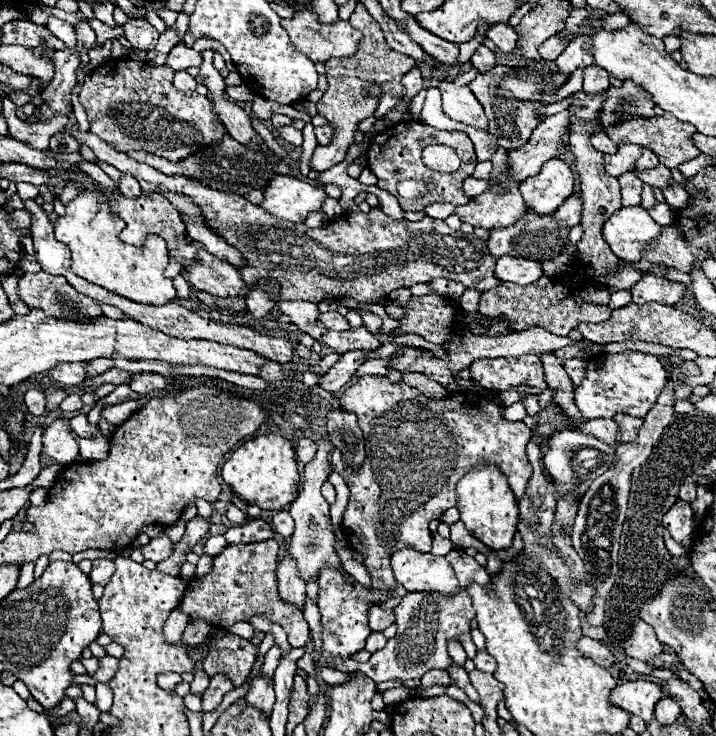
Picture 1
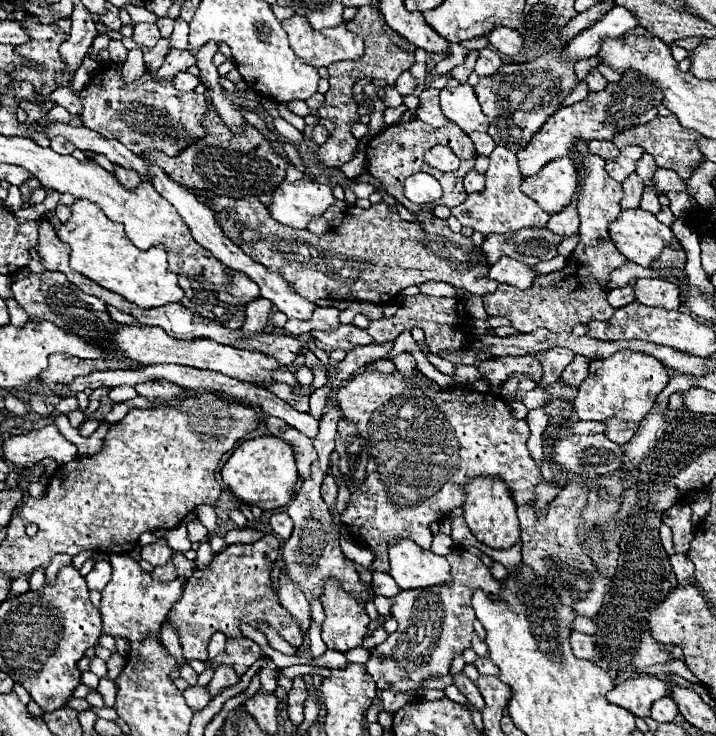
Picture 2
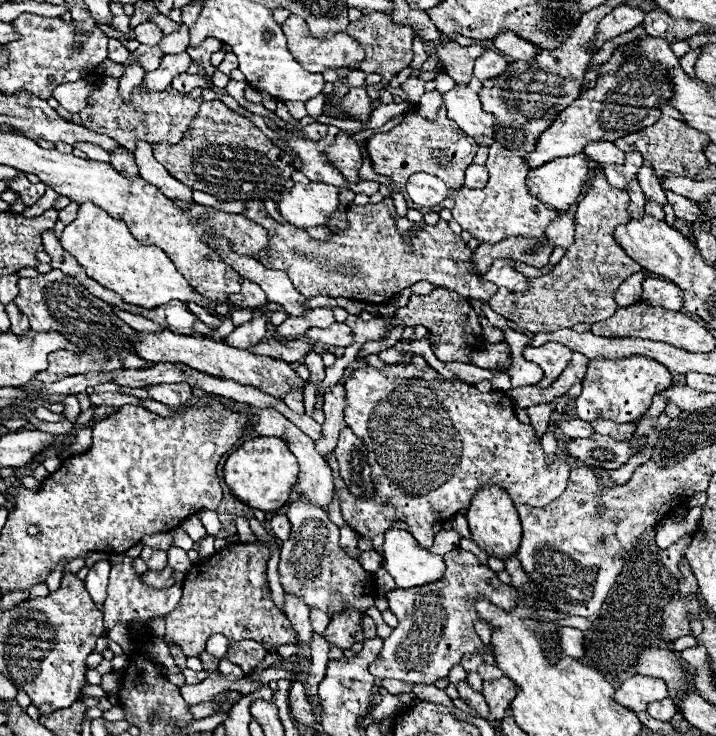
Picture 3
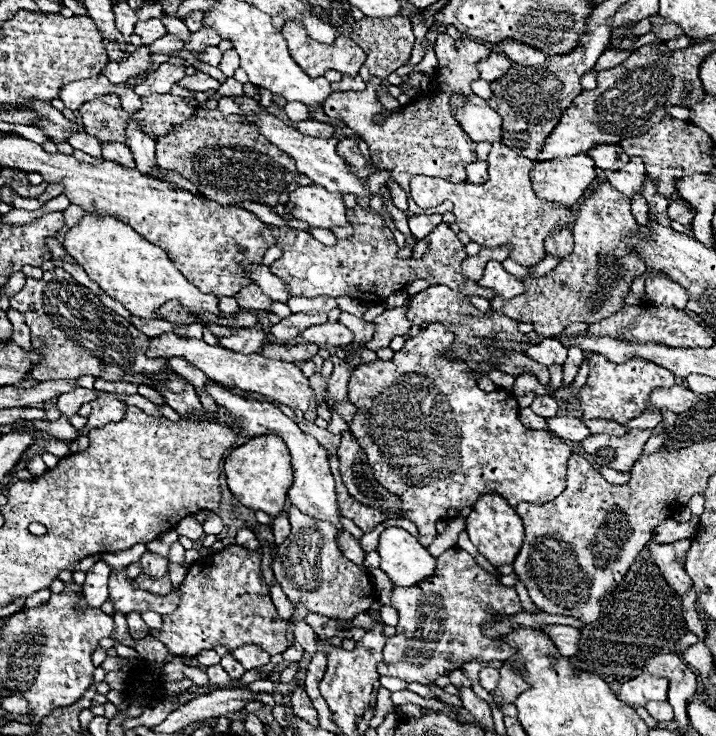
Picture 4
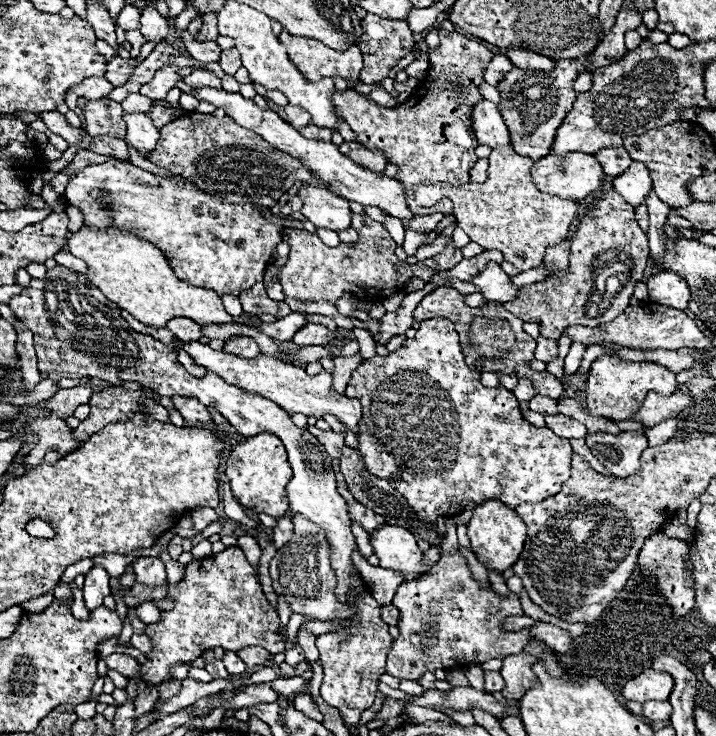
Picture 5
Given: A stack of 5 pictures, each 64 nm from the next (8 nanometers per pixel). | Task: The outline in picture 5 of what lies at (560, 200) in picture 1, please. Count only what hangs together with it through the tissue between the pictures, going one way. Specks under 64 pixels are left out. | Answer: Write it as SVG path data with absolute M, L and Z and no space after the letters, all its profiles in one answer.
M570 152L566 156L548 154L540 160L536 160L534 168L532 168L532 180L534 180L536 188L540 188L540 192L544 192L544 194L560 196L564 200L588 198L592 192L596 192L604 186L602 178L604 178L602 166L596 162L596 158L592 154L584 154L584 152Z

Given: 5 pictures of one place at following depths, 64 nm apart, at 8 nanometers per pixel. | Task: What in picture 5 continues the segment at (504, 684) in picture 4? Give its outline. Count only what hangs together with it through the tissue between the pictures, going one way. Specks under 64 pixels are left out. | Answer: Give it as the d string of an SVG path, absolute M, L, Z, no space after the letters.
M524 652L504 658L500 674L504 676L504 682L506 682L506 686L502 690L502 696L506 700L520 700L524 696L524 692L530 690L532 684L538 680L530 670L534 660L536 660L536 656L530 656Z

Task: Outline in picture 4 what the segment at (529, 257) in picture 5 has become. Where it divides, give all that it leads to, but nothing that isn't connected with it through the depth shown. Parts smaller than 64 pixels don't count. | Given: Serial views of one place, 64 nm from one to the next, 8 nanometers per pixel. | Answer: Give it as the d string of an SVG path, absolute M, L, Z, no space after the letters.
M492 144L490 156L490 178L486 184L450 184L440 178L430 176L416 176L410 182L412 200L420 208L438 206L444 200L454 202L454 216L456 224L462 232L470 236L472 242L480 246L502 246L510 244L510 258L522 266L536 266L544 256L544 238L554 232L556 228L570 224L572 214L568 208L556 202L542 200L534 194L528 172L534 168L534 160L518 156L512 148L504 144Z

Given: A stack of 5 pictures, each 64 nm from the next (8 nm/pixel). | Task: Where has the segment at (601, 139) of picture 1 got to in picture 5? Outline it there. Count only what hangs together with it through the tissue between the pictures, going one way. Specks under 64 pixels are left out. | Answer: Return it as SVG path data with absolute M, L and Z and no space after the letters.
M622 146L602 148L594 156L600 162L604 174L608 174L608 176L618 176L618 174L622 174L628 168L628 164L632 164L632 158L628 156L628 152Z

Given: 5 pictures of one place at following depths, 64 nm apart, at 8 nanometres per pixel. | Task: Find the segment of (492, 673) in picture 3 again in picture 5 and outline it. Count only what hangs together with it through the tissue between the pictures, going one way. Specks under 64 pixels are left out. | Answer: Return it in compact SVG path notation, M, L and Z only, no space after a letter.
M484 670L484 690L486 692L498 692L502 688L504 688L504 680L502 680L500 672Z

